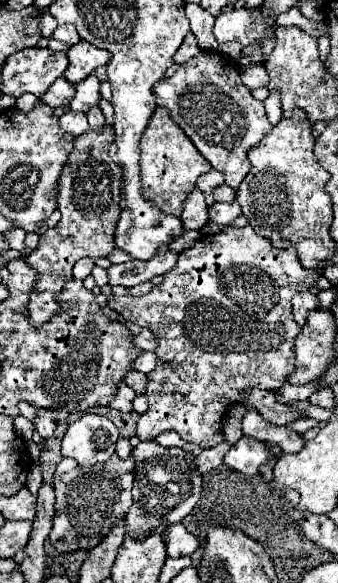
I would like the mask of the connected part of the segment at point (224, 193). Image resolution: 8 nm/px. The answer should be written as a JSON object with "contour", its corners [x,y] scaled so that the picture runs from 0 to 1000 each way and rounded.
{"contour":[[[654,316],[630,326],[630,340],[642,346],[683,346],[695,340],[695,326],[683,326],[672,316]]]}

